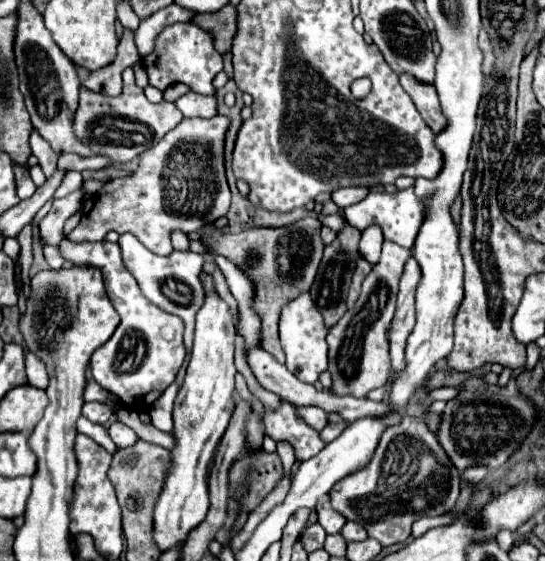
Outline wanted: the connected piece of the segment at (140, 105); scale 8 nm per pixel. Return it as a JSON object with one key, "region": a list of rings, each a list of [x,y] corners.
{"region":[[[133,69],[123,71],[123,93],[119,97],[99,95],[93,91],[85,91],[81,87],[81,99],[79,109],[75,113],[75,133],[81,141],[85,141],[95,153],[109,157],[111,161],[131,161],[139,153],[153,147],[153,143],[159,143],[163,135],[169,129],[175,129],[181,123],[183,115],[177,111],[173,103],[161,101],[159,105],[153,105],[147,101],[141,87],[137,87]]]}

